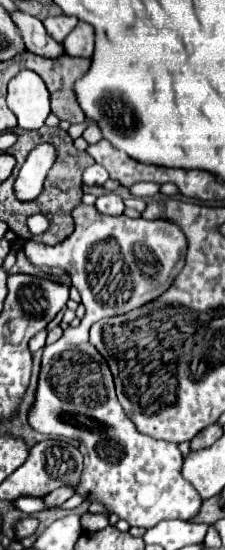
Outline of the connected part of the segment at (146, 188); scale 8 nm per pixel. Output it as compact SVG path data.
M140 182L140 184L132 186L132 194L134 196L142 196L142 198L154 196L158 192L160 192L160 184L154 184L154 182Z

